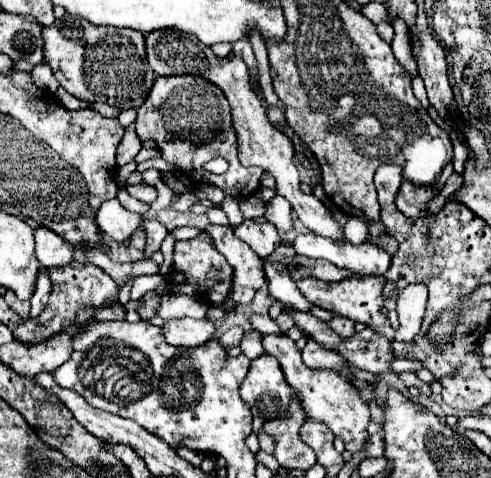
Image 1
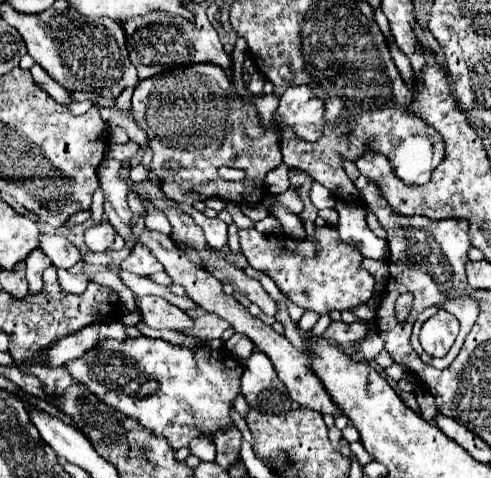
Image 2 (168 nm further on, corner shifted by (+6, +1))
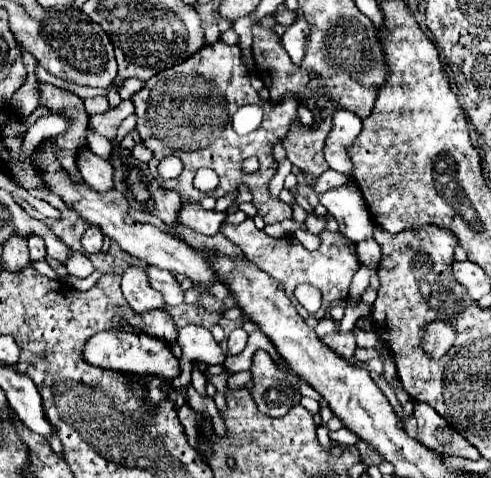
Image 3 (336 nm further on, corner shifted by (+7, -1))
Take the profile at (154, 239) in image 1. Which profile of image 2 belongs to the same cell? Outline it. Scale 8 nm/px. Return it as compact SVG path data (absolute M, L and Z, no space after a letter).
M141 242L135 244L133 252L129 254L127 260L121 262L121 270L127 270L127 272L133 272L133 274L139 274L139 276L149 276L157 270L163 270L161 262L149 252L147 246L143 246Z

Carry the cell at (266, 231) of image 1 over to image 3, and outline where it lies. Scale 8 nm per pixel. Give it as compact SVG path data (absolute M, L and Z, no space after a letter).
M246 218L244 222L240 224L222 224L220 226L220 232L232 242L236 244L244 256L254 262L260 270L264 270L266 274L270 274L272 278L278 278L282 284L284 284L284 290L288 294L288 298L292 300L292 304L295 308L298 308L300 315L307 319L310 316L308 311L296 301L294 298L294 288L298 284L312 284L316 286L320 292L322 292L322 306L314 314L314 317L318 320L326 316L326 308L328 308L331 302L334 300L342 300L346 298L348 290L350 290L350 282L352 282L352 276L356 274L356 270L360 268L360 262L358 262L358 256L352 248L352 242L346 240L342 234L338 232L328 232L324 230L320 234L320 248L314 250L314 252L308 252L294 236L284 236L284 238L272 238L268 236L264 230L258 230L254 226L254 220L252 218Z

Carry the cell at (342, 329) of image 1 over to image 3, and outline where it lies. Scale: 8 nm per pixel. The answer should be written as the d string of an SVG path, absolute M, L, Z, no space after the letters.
M332 332L320 338L332 352L336 352L338 356L342 356L344 360L350 360L354 356L354 348L356 348L356 340L352 336L352 332Z

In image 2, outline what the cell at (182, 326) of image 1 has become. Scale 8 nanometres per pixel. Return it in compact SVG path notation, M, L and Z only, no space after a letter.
M143 296L137 300L137 306L141 308L143 322L151 328L169 328L185 334L195 324L187 312L159 296Z

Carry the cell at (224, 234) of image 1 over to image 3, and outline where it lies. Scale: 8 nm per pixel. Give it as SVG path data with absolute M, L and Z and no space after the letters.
M184 202L180 212L178 212L180 224L184 224L184 226L188 226L194 232L200 232L204 236L214 236L224 220L226 220L226 212L204 210L196 202Z

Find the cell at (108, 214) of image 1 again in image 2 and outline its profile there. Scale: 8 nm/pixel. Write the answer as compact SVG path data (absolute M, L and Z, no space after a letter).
M101 222L101 224L91 226L85 232L85 244L93 252L105 252L113 244L115 236L117 236L115 228L109 222Z

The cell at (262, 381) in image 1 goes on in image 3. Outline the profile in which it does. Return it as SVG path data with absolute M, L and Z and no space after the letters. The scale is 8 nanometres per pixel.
M258 350L252 362L252 398L262 414L284 416L292 406L300 404L300 376L278 366L268 352Z

